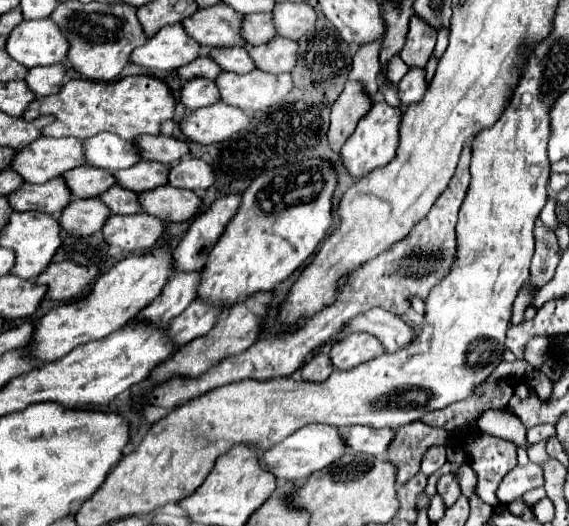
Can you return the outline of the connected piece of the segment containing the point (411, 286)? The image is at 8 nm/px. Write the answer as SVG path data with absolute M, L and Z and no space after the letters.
M465 145L457 171L449 183L449 187L439 195L429 215L419 221L419 225L403 239L399 245L393 245L383 257L375 257L375 261L369 261L363 265L363 269L355 269L351 277L347 277L341 285L341 293L335 301L335 305L323 309L317 313L317 317L311 317L305 321L303 327L295 331L281 333L277 337L267 337L263 341L257 341L251 345L245 353L233 355L223 359L219 365L215 365L211 371L203 373L199 379L171 379L163 383L161 389L155 389L151 397L151 405L161 407L177 407L179 403L185 403L193 397L199 397L215 387L243 381L243 379L279 379L287 377L293 371L297 371L305 359L317 349L323 347L327 339L335 337L347 321L351 321L355 315L365 313L373 307L387 309L395 315L405 313L405 301L409 301L413 295L419 295L421 299L427 297L431 287L435 287L449 271L451 259L455 257L455 225L457 225L457 213L463 203L463 197L467 193L471 175L469 175L469 163L471 163L471 147Z

